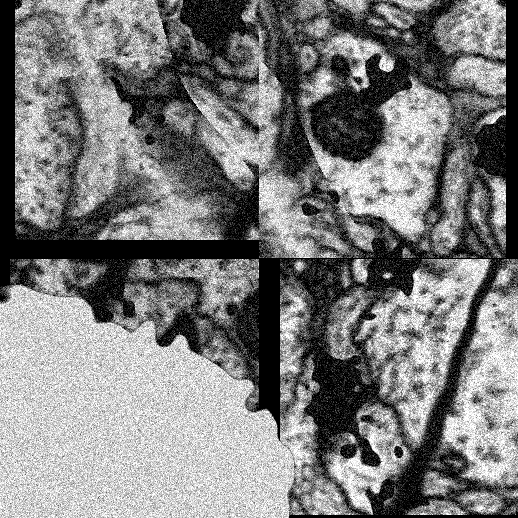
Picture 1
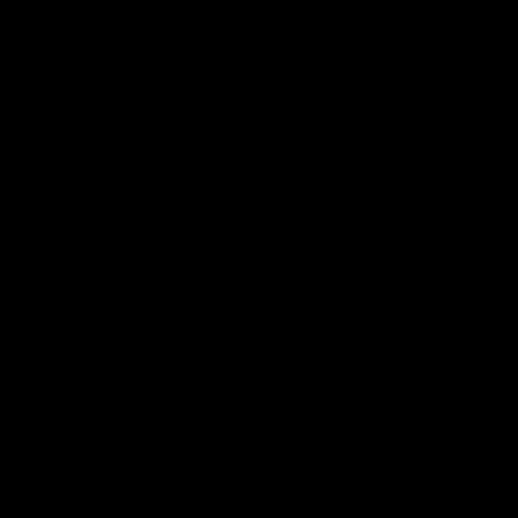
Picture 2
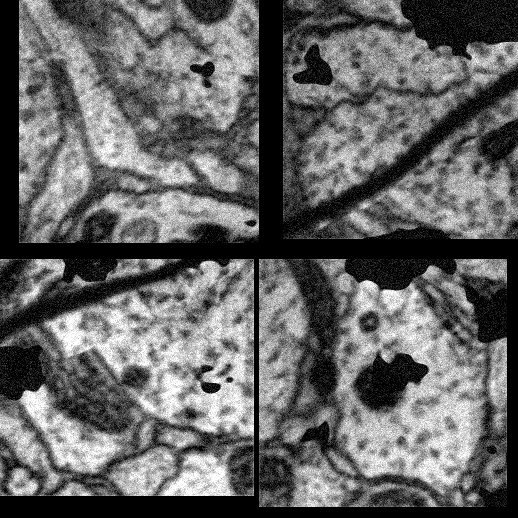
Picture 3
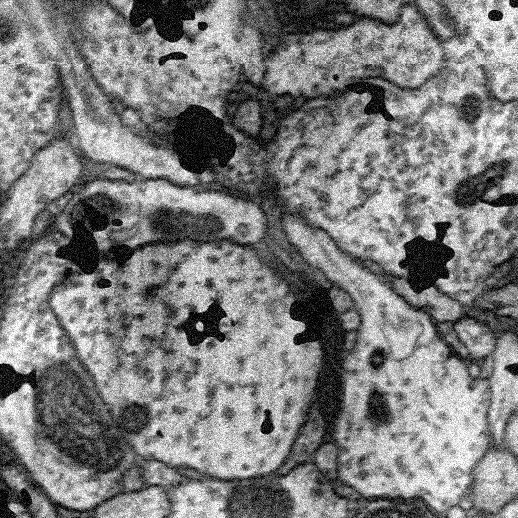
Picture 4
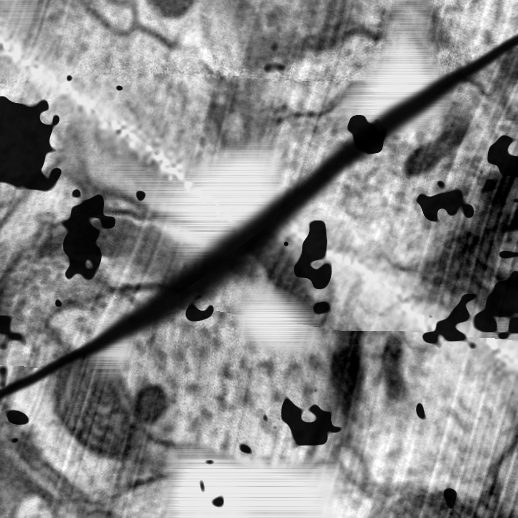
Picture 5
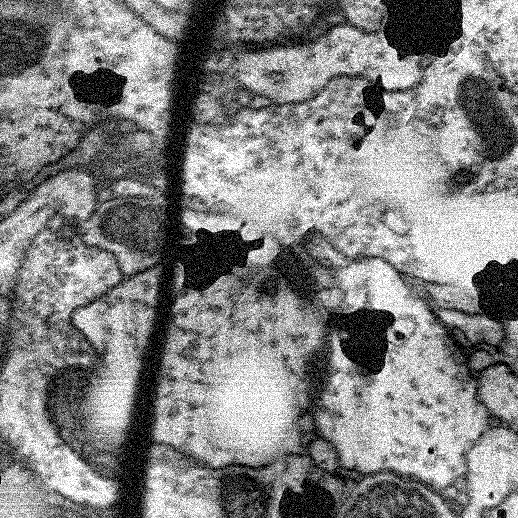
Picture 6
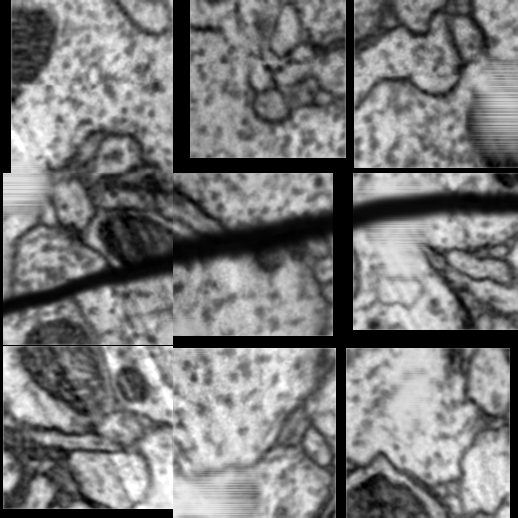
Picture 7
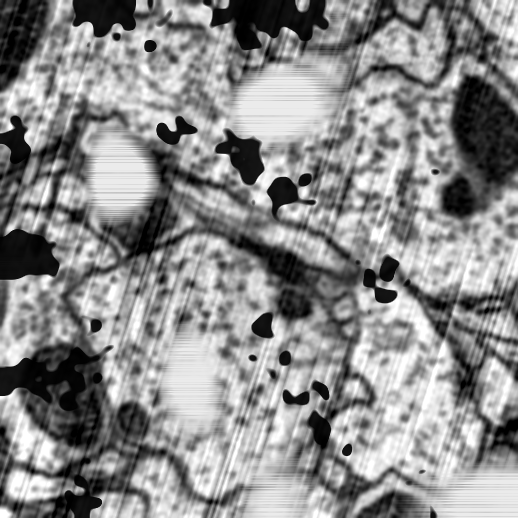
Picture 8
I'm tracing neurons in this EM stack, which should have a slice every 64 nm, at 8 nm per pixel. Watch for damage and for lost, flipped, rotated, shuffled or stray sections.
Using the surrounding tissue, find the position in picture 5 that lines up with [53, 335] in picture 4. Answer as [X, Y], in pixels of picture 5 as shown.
[49, 353]

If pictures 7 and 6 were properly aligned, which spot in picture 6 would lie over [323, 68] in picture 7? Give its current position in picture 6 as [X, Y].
[260, 71]

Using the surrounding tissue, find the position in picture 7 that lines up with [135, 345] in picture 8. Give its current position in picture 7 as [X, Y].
[135, 320]

